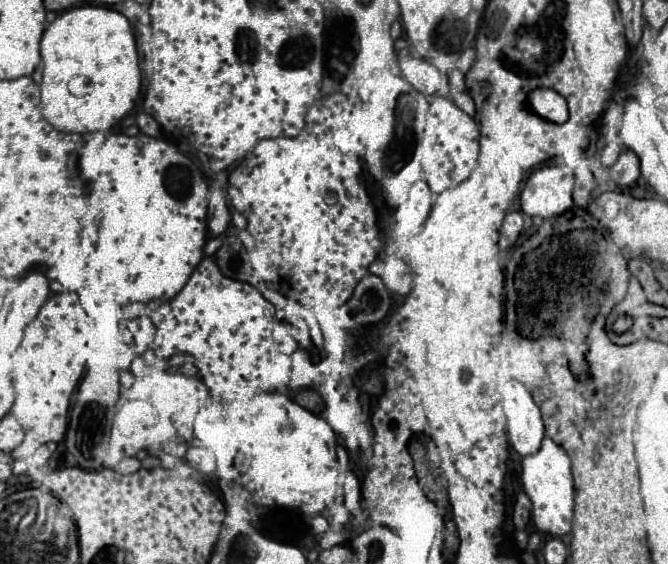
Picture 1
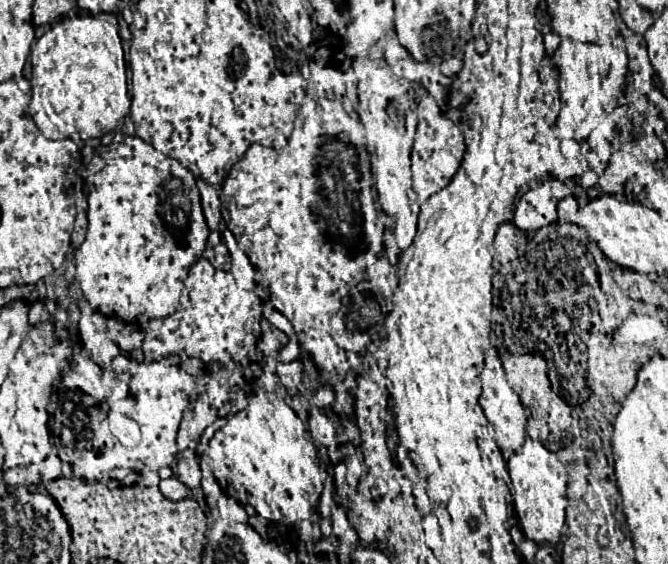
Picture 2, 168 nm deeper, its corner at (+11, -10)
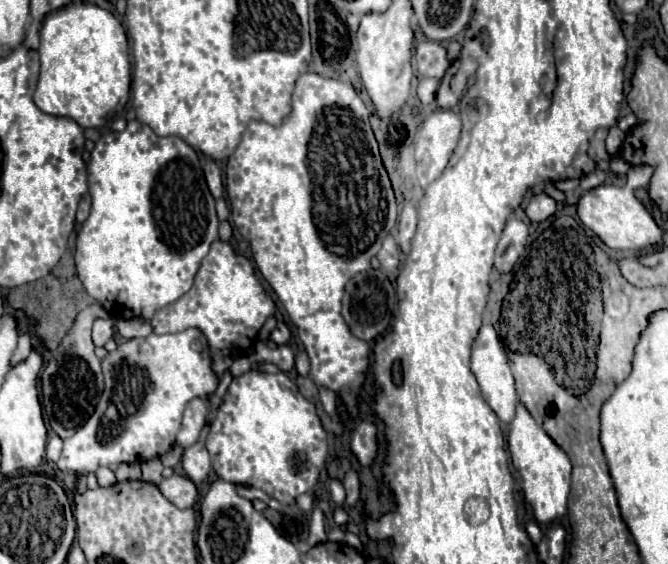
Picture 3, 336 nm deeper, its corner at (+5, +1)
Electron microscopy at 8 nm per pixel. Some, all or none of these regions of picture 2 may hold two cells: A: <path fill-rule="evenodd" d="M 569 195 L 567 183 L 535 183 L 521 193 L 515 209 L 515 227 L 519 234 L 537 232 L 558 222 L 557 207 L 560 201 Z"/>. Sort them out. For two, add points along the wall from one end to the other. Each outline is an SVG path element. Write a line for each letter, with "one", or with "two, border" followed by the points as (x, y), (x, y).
A: one

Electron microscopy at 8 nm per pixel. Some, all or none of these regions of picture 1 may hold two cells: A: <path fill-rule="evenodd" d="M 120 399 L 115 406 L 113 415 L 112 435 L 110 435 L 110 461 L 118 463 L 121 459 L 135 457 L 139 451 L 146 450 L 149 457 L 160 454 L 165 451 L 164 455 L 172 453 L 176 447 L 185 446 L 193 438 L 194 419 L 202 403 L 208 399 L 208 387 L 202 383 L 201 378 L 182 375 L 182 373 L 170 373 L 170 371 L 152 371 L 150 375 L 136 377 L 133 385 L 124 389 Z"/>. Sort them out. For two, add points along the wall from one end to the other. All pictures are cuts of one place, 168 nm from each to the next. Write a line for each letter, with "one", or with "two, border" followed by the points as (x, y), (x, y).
A: one

